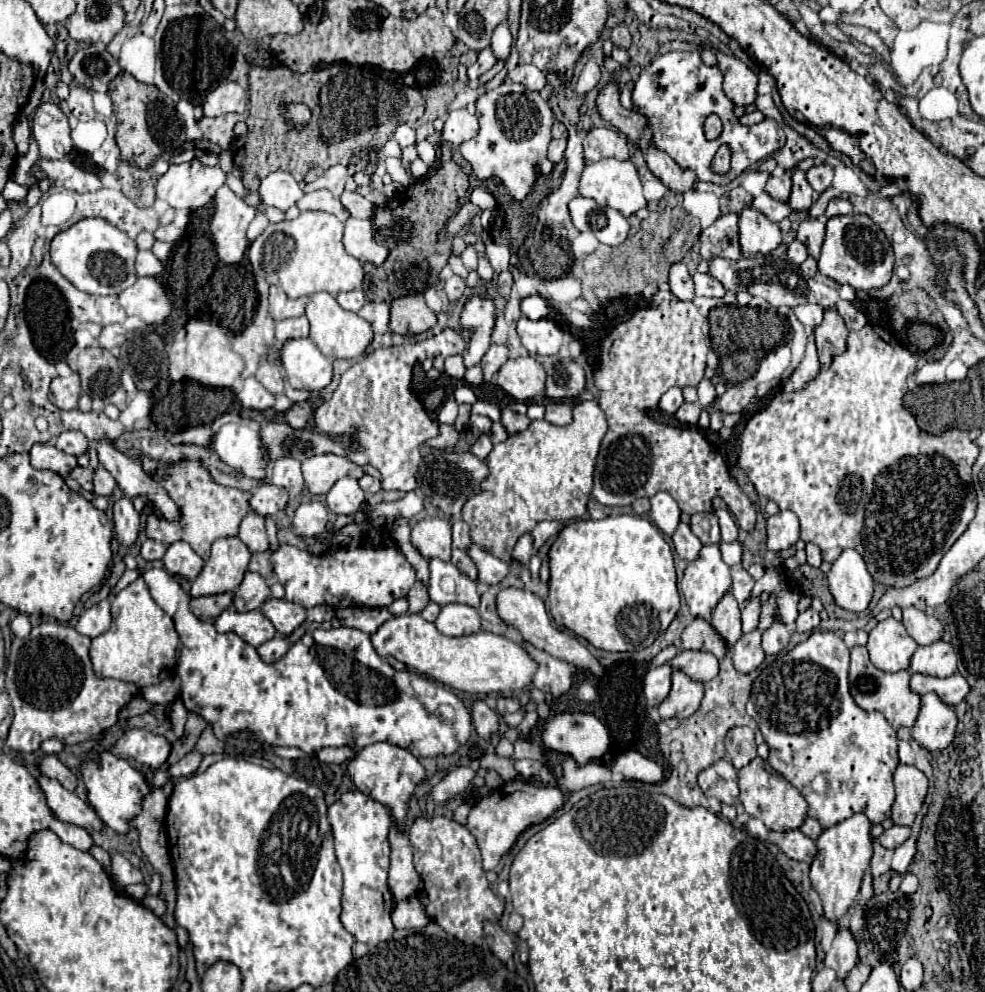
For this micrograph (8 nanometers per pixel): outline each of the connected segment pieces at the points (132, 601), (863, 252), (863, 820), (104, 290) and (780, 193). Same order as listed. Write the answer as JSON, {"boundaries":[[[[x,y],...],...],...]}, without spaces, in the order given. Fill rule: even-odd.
{"boundaries":[[[[143,577],[129,583],[111,601],[111,629],[95,637],[91,643],[91,661],[95,675],[133,681],[137,687],[155,685],[171,676],[161,676],[177,665],[179,635],[173,619],[153,601]]],[[[851,213],[831,217],[827,221],[827,235],[819,257],[819,273],[837,281],[839,285],[851,285],[857,291],[869,291],[885,287],[891,281],[895,265],[895,255],[891,243],[879,231],[879,227],[867,219],[867,215]]],[[[857,813],[829,829],[823,831],[823,835],[817,839],[817,849],[819,853],[815,855],[815,861],[811,865],[811,885],[817,891],[817,895],[821,897],[823,903],[823,917],[831,923],[839,923],[849,907],[853,905],[863,875],[869,867],[871,861],[871,835],[869,835],[871,823],[863,813]]],[[[81,219],[69,229],[59,231],[51,241],[51,261],[77,289],[93,295],[119,295],[119,291],[135,283],[135,241],[111,227],[105,219]]],[[[785,171],[781,177],[769,177],[765,191],[777,201],[789,201],[791,195],[791,173]]]]}

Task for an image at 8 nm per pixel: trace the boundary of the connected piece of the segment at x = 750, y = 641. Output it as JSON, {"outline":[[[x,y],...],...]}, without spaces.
{"outline":[[[755,629],[743,635],[739,643],[733,647],[731,659],[739,673],[753,673],[765,659],[765,653],[761,649],[761,633]]]}

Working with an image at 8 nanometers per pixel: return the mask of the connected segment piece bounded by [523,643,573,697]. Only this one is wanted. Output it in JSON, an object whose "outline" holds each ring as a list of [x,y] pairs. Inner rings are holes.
{"outline":[[[523,643],[523,649],[539,665],[533,675],[533,683],[537,689],[541,689],[543,693],[551,693],[553,697],[559,697],[571,689],[573,673],[565,661],[551,657],[545,651],[541,651],[529,643]]]}

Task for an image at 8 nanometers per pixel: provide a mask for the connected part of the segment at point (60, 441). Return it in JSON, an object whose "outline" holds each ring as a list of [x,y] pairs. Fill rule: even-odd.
{"outline":[[[63,431],[55,437],[55,447],[77,457],[77,455],[87,453],[89,443],[87,443],[87,437],[81,431]]]}

